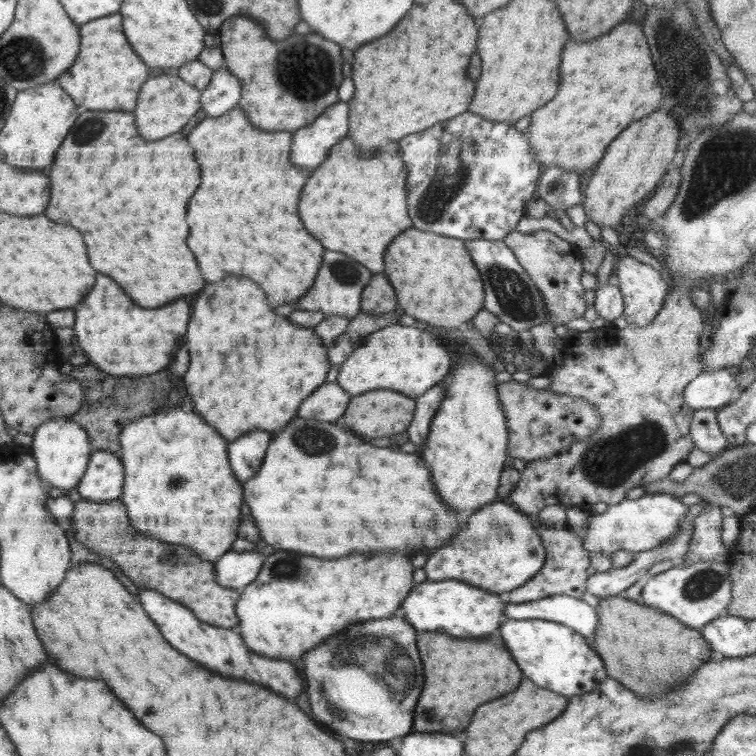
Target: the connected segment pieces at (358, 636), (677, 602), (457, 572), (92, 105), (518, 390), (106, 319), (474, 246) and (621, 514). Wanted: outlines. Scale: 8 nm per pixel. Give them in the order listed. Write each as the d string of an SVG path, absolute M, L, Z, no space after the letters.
M392 615L344 628L328 642L304 653L308 700L316 720L354 740L390 741L407 736L424 682L424 666L416 650L417 633L404 618Z
M698 560L684 563L682 561L680 565L649 578L639 594L639 602L676 617L688 627L701 630L715 618L727 614L727 606L732 600L731 588L732 579L727 562Z
M496 500L496 504L472 512L466 522L466 530L462 530L452 544L436 550L423 569L430 581L456 578L500 594L528 582L534 574L540 572L545 558L542 538L532 525L529 515L519 511L508 501Z
M118 13L79 26L80 52L74 64L58 77L60 86L72 96L80 114L95 111L133 111L140 86L149 79L150 67L138 58L128 42Z
M514 380L498 382L498 398L506 416L509 461L542 460L561 454L582 438L590 438L600 428L600 411L580 397L562 396L548 389L536 389Z
M98 274L92 292L74 308L74 312L76 318L72 328L88 362L114 376L151 375L166 368L184 344L186 324L190 320L190 306L184 300L164 308L146 310L136 306L132 298L104 274Z
M472 239L464 241L464 244L482 279L485 290L484 309L493 312L500 323L519 333L545 324L549 312L546 311L544 297L503 239Z
M646 493L635 500L625 498L618 504L608 505L604 513L589 518L582 545L589 553L604 553L609 556L619 550L636 554L652 550L674 537L674 534L680 530L680 522L686 518L686 514L688 514L688 505L672 494Z

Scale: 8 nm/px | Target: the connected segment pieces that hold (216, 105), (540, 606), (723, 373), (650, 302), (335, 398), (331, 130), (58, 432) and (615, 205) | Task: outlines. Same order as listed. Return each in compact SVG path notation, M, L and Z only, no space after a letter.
M223 64L213 71L210 84L201 91L200 108L208 117L218 117L238 106L241 97L241 84L234 73Z
M555 594L520 604L507 603L502 622L507 620L542 619L564 624L584 636L588 646L595 648L598 614L582 599Z
M728 367L702 371L684 388L684 403L692 410L720 409L737 396L738 381Z
M629 255L615 264L614 273L623 296L623 315L629 325L640 329L654 321L670 290L661 273Z
M336 381L326 382L302 401L297 416L310 416L317 421L334 422L346 412L348 402L350 394L346 394L346 390L340 388Z
M339 100L316 117L314 122L294 131L290 162L314 172L316 166L328 157L328 150L348 135L348 114L348 103Z
M70 417L53 418L40 425L33 434L30 449L40 478L66 491L80 482L94 452L86 429L82 429L79 423Z
M656 110L654 114L648 114L648 118L640 118L640 122L632 122L624 132L620 132L598 161L588 182L586 199L582 203L588 219L600 228L616 229L628 209L648 198L673 165L680 132L680 123L666 110Z

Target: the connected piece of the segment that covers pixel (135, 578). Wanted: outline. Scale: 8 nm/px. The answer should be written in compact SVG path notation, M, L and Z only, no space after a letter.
M121 499L97 503L76 502L72 514L72 530L78 542L96 554L116 562L120 570L141 589L154 589L165 597L187 606L200 621L232 629L238 625L236 602L241 590L216 583L215 566L212 561L198 558L188 546L166 543L148 538L136 530L128 521L128 513Z

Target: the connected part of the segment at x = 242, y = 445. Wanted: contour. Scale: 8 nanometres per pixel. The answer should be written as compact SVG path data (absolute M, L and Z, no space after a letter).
M256 430L256 432L250 432L250 434L230 442L230 446L228 446L230 466L242 484L252 479L256 470L260 469L272 439L270 432Z

